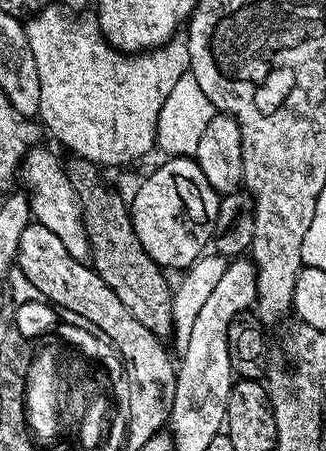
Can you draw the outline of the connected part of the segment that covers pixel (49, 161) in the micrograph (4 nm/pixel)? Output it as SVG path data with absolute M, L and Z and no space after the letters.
M35 145L26 153L20 168L21 182L26 182L25 190L30 200L30 214L44 229L56 233L56 238L63 243L64 249L72 257L83 261L89 260L90 246L88 233L82 220L82 206L78 200L76 189L72 189L72 181L68 181L66 167L45 145Z

